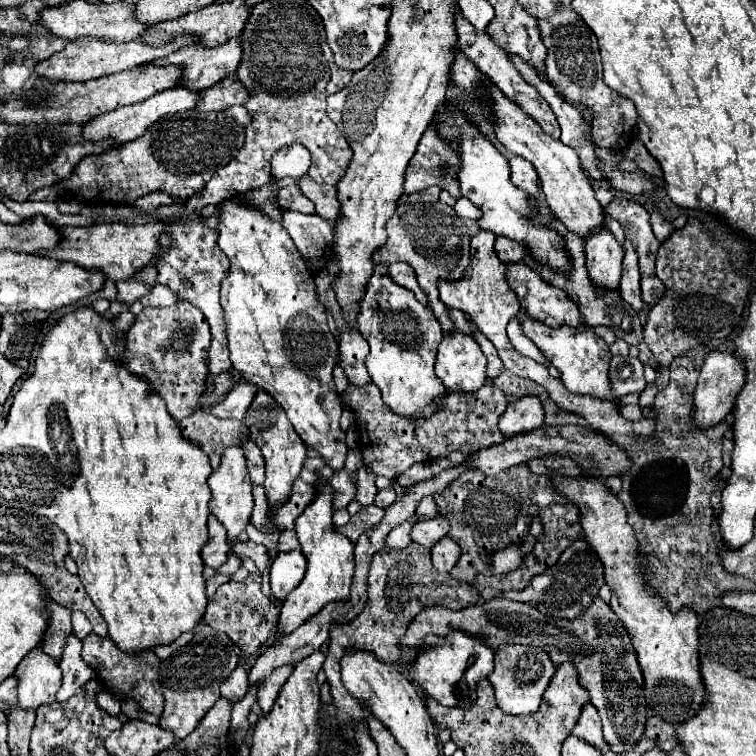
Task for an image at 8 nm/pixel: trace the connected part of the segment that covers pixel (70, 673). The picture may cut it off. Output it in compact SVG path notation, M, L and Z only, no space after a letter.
M70 633L66 637L66 645L60 657L60 669L64 675L62 675L62 687L56 693L56 701L68 701L84 683L88 683L94 677L92 667L84 663L80 651L82 651L82 641L74 633Z

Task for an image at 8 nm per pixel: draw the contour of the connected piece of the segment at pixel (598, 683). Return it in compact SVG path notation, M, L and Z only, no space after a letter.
M596 597L588 611L574 621L544 617L532 605L508 599L482 601L460 611L450 611L444 607L426 607L408 625L400 643L406 647L420 647L428 633L444 637L452 629L462 629L470 635L484 637L492 649L504 643L540 645L544 651L548 651L550 659L556 665L564 661L576 663L576 669L580 671L580 683L588 687L592 705L598 709L602 717L604 739L608 741L610 749L616 753L626 751L632 743L636 743L642 737L646 723L646 697L636 651L630 643L628 633L624 631L624 625L620 623L620 619L616 619L616 613L600 597Z

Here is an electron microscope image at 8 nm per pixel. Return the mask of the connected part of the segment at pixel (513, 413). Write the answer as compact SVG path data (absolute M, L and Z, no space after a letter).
M526 395L510 403L498 423L500 431L506 437L512 437L512 435L518 435L520 431L530 431L542 425L544 425L544 407L536 395Z

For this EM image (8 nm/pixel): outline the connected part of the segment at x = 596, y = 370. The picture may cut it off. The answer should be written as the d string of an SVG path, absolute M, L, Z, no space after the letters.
M520 309L518 313L518 318L520 321L520 327L524 331L524 335L528 339L532 339L532 343L536 343L536 347L550 359L550 363L560 371L560 379L562 383L566 385L568 391L572 393L578 393L578 395L592 395L592 397L600 397L600 399L612 399L612 401L618 401L612 397L610 393L610 387L608 387L608 363L610 363L610 349L608 345L598 337L594 335L594 329L584 325L584 327L572 327L572 325L560 325L560 327L549 327L544 325L542 321L538 319L532 319L526 315L524 309Z

